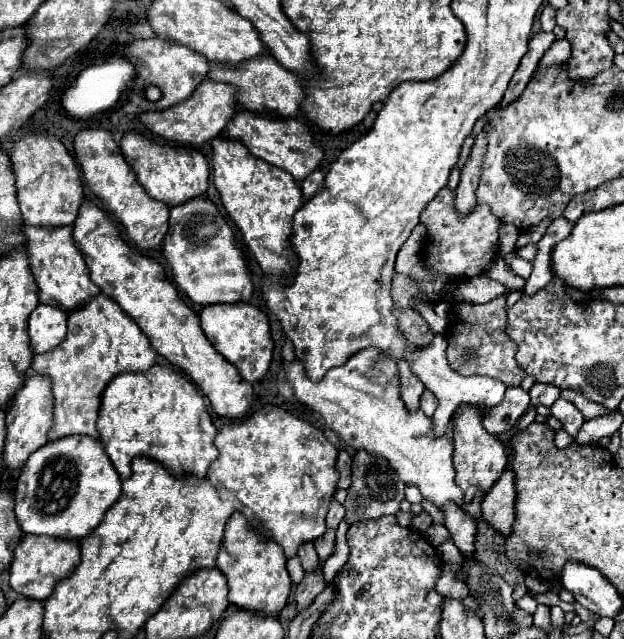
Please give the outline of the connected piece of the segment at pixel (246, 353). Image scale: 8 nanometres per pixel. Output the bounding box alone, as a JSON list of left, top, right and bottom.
[200,304,274,382]

